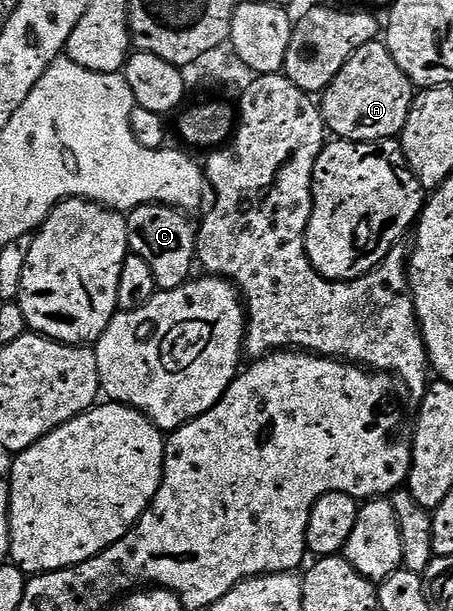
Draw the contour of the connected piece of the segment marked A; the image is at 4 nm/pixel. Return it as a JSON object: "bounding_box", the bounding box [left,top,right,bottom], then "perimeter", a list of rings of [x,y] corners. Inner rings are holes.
{"bounding_box":[319,39,415,144],"perimeter":[[[380,39],[367,42],[367,46],[359,46],[351,58],[347,58],[347,66],[335,74],[324,92],[319,96],[319,107],[325,118],[326,129],[338,140],[354,140],[360,144],[370,144],[372,140],[392,140],[400,137],[405,129],[407,114],[413,109],[415,85],[409,81],[407,74],[395,62],[391,50]]]}

